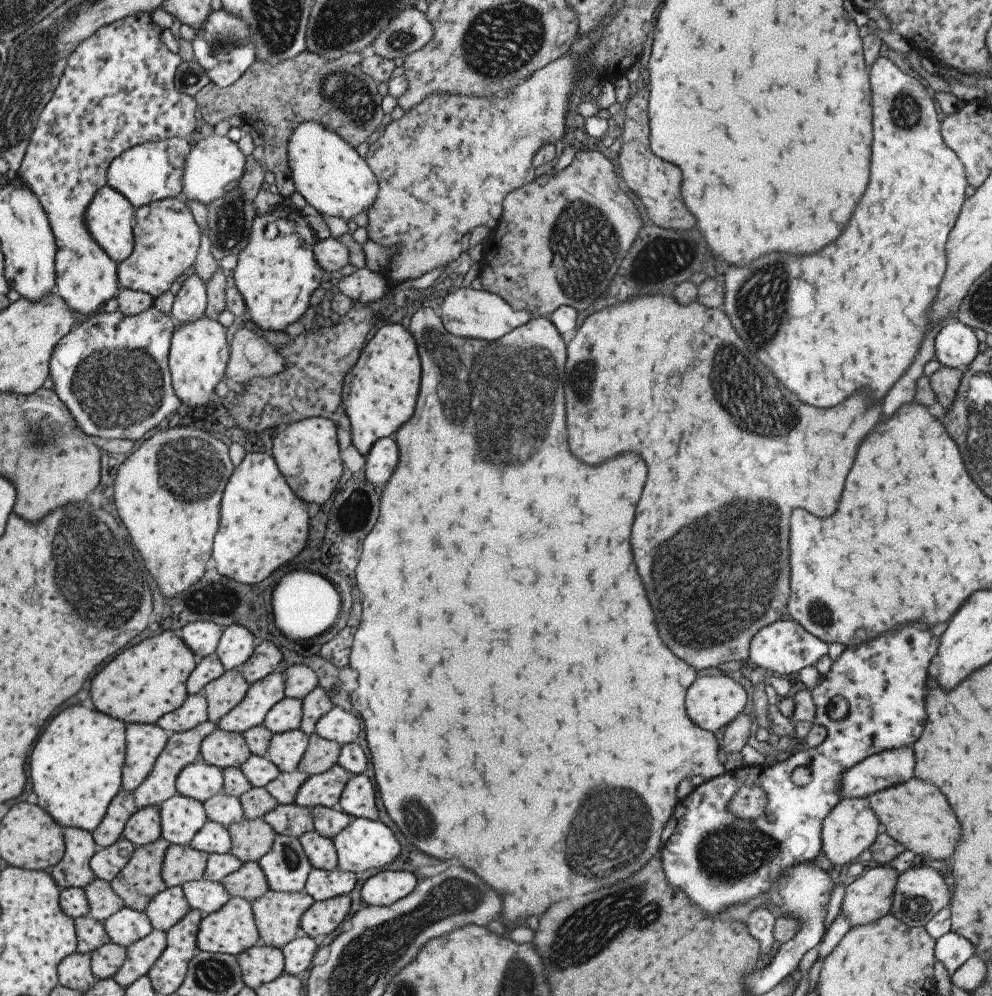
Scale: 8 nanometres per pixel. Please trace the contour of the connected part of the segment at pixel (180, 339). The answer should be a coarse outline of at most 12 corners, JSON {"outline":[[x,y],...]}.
{"outline":[[176,325],[168,371],[191,408],[211,405],[228,361],[226,328]]}

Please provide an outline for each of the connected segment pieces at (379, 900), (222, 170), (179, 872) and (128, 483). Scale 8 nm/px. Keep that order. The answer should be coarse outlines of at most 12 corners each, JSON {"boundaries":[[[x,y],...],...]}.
{"boundaries":[[[380,871],[365,880],[360,898],[387,906],[417,883],[409,871]],[[225,135],[185,157],[181,193],[207,206],[231,191],[245,157]],[[170,844],[160,875],[166,887],[202,878],[208,853]],[[155,433],[115,506],[165,596],[205,572],[233,465],[218,436]]]}

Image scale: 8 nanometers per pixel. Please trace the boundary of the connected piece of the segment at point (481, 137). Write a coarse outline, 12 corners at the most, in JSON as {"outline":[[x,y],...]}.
{"outline":[[581,70],[432,92],[364,161],[389,284],[458,257],[561,147]]}

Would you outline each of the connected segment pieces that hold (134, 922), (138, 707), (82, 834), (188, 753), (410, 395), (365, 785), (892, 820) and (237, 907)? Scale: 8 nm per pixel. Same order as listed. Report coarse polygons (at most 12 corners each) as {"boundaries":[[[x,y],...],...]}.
{"boundaries":[[[125,906],[102,925],[128,947],[153,929],[144,911]],[[172,632],[121,649],[89,682],[95,709],[155,724],[197,660]],[[63,829],[64,853],[49,869],[60,890],[94,879],[90,832]],[[215,724],[168,734],[149,774],[131,792],[137,809],[176,793],[184,766],[199,760]],[[396,319],[342,380],[361,456],[411,414],[420,358]],[[352,775],[336,807],[352,818],[377,819],[367,776]],[[933,784],[864,799],[881,830],[927,860],[951,858],[961,826]],[[249,901],[204,915],[196,948],[236,957],[259,944]]]}

